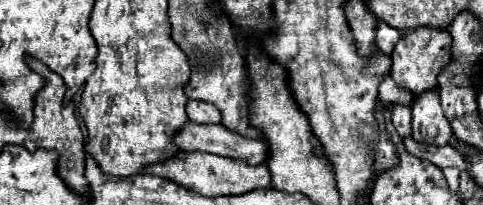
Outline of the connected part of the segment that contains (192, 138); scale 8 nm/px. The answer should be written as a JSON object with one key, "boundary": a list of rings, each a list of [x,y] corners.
{"boundary":[[[185,123],[185,127],[175,135],[175,143],[181,151],[233,157],[235,161],[245,161],[247,165],[261,165],[269,157],[269,145],[265,139],[245,139],[223,125]]]}

